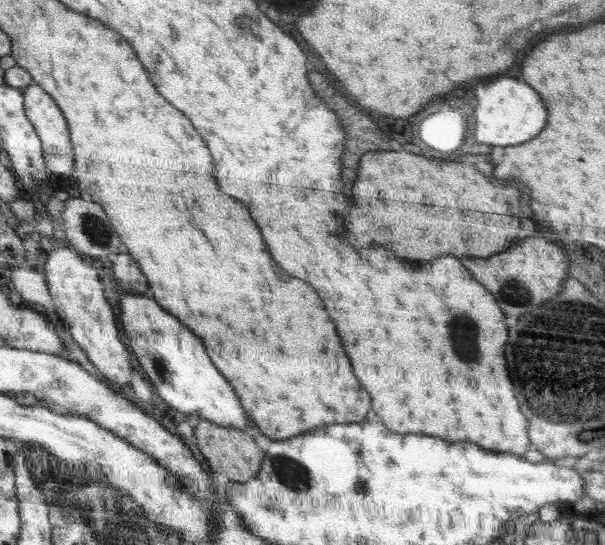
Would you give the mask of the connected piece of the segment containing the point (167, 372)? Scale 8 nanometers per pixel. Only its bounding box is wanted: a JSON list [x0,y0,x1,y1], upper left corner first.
[119,289,251,430]

